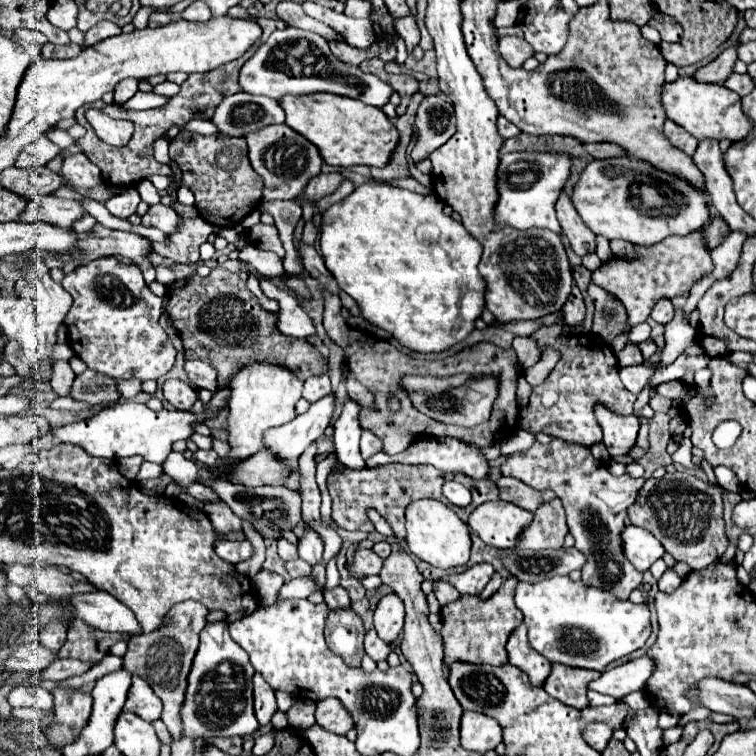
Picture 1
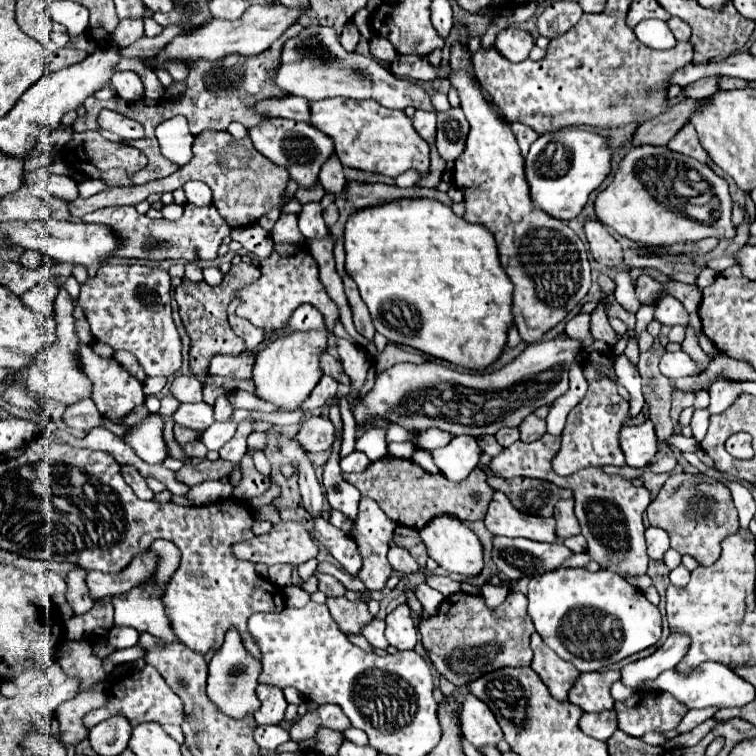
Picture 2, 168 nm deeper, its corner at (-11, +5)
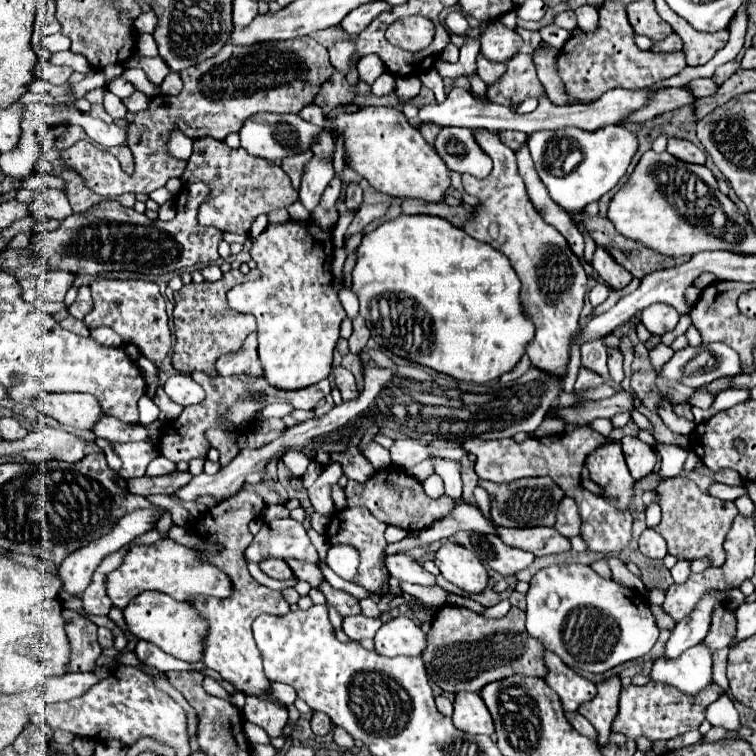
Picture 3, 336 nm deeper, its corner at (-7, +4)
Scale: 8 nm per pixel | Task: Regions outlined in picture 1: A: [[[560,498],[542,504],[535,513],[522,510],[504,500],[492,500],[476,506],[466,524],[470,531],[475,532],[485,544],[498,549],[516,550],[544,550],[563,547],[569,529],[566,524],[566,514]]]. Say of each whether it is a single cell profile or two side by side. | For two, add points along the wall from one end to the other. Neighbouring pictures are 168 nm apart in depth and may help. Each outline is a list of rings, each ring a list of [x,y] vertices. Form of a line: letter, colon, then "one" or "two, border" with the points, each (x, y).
A: two, border (534, 513), (532, 521), (523, 530), (512, 548)

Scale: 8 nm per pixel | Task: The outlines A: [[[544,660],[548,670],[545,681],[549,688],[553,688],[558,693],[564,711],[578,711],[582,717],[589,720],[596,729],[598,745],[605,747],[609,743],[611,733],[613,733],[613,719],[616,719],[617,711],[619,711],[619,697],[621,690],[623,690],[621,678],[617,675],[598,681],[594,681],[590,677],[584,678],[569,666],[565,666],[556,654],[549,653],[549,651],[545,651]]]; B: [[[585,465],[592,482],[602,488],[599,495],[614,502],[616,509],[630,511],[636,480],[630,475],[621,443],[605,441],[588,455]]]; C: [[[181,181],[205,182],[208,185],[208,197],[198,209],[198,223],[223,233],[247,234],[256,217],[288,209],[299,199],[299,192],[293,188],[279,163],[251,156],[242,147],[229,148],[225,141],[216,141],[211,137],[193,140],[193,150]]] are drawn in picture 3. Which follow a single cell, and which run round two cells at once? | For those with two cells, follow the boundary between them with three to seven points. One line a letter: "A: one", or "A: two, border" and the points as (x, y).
A: two, border (596, 681), (595, 695), (578, 710)
B: one
C: one

